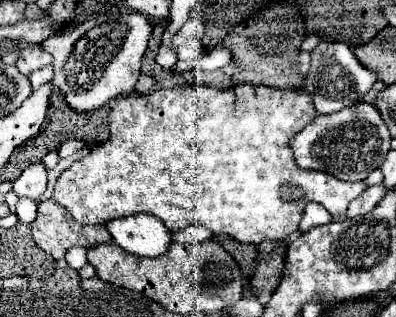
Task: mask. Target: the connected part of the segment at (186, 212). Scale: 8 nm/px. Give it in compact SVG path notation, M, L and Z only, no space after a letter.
M238 84L232 86L228 90L218 90L218 88L210 88L210 86L178 86L178 88L170 88L170 90L156 90L150 94L138 94L134 92L130 96L122 96L118 100L112 102L110 108L110 138L92 148L90 154L86 154L84 158L80 158L78 162L74 162L68 170L64 170L60 174L60 178L54 184L54 200L64 206L72 218L76 222L82 224L98 224L98 222L110 222L116 218L124 218L124 216L132 216L132 214L152 214L156 218L160 218L166 228L170 232L176 230L184 230L190 224L204 224L210 232L214 234L228 234L240 242L248 242L248 244L260 244L266 238L272 240L286 240L286 236L290 236L292 232L298 230L304 206L308 202L318 202L322 204L334 218L344 218L348 204L362 194L362 190L366 188L366 184L354 184L354 182L342 182L330 174L318 172L318 170L300 170L300 166L296 166L294 158L292 158L292 146L290 140L294 138L294 134L298 134L304 126L308 126L308 122L312 122L312 118L316 118L316 110L312 110L312 98L308 98L308 94L304 94L304 90L300 88L270 88L270 86L252 86L252 84Z

